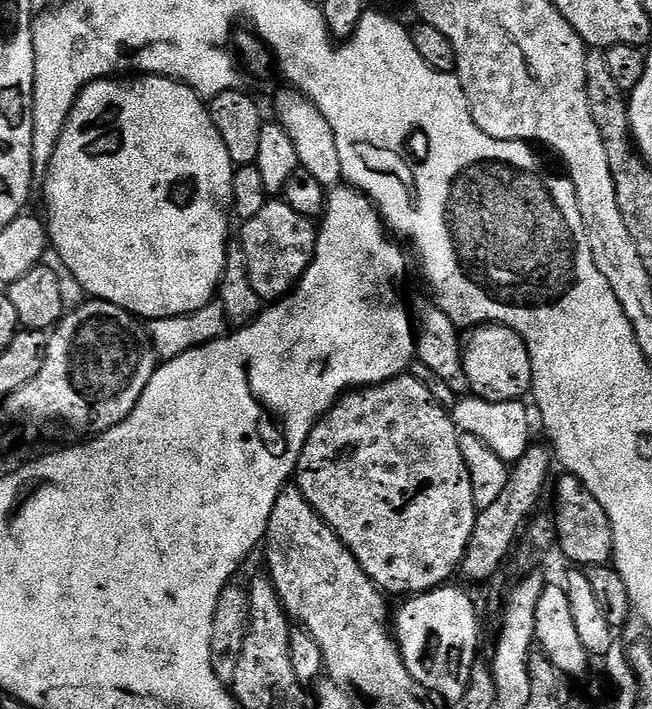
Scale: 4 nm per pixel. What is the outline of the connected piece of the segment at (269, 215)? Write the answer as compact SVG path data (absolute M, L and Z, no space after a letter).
M269 199L258 215L243 221L238 243L245 251L250 286L261 302L283 300L299 284L316 256L317 225L313 217L290 210L283 199Z

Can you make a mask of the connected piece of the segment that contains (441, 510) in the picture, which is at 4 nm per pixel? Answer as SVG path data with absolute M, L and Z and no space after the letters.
M412 375L396 376L384 384L374 384L371 388L353 390L341 396L333 408L312 427L294 473L295 487L300 489L306 502L328 523L330 530L338 534L338 538L350 550L350 554L354 554L358 566L366 570L366 574L376 583L381 592L389 597L400 596L399 598L411 598L419 596L421 592L432 592L435 588L447 585L452 575L457 575L460 563L464 561L466 546L470 546L470 538L474 534L478 511L471 489L470 472L466 468L464 455L459 449L461 433L457 431L449 409L447 407L444 409L436 401L435 394L418 377Z

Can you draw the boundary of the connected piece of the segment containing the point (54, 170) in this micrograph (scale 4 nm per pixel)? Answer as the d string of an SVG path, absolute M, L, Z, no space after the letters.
M137 75L135 78L109 78L106 80L95 80L92 84L86 85L82 90L82 94L74 102L74 106L70 110L70 118L66 122L66 126L62 130L62 134L58 138L58 146L54 150L54 158L50 158L48 170L43 177L44 180L44 204L48 207L48 216L46 215L46 227L48 229L48 239L50 241L51 251L60 255L62 263L68 267L68 272L88 291L89 297L97 300L105 300L114 306L118 306L122 310L132 313L133 316L144 322L161 320L162 318L170 318L171 316L185 316L194 310L198 310L202 306L213 303L214 297L217 295L220 280L224 274L224 264L227 262L227 252L230 245L228 238L228 216L230 220L230 209L232 207L232 173L234 165L230 154L226 154L226 142L222 142L222 134L218 134L218 130L214 126L211 114L208 113L208 104L196 93L190 90L186 85L171 80L165 76L146 76Z

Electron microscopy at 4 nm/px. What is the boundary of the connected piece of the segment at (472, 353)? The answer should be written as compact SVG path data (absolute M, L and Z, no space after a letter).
M486 324L477 327L467 337L463 349L464 369L473 397L480 397L490 403L523 401L532 391L532 363L526 350L526 342L513 328L504 324Z

